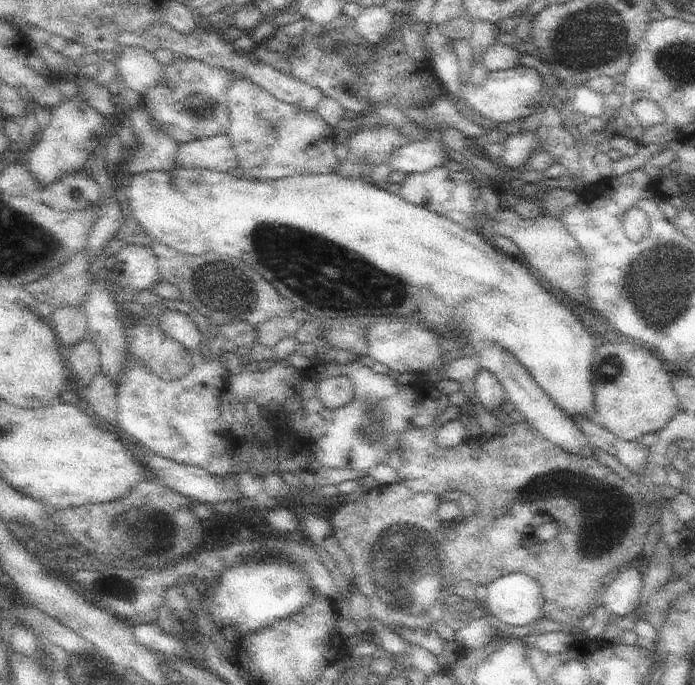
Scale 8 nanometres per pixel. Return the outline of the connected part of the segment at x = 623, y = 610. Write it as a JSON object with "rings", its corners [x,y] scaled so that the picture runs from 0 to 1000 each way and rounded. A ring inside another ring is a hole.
{"rings":[[[914,822],[891,831],[869,867],[871,885],[879,898],[901,899],[912,892],[927,858],[924,839]]]}

